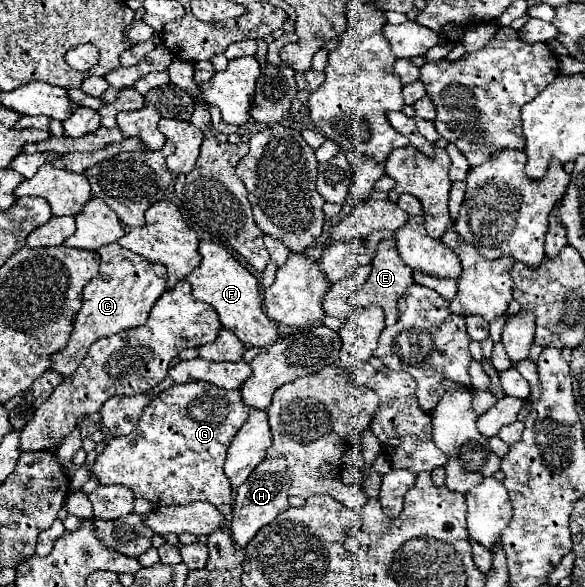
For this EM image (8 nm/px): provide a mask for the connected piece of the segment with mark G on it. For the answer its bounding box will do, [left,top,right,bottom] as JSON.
[92,382,248,530]

